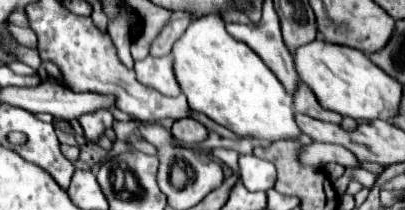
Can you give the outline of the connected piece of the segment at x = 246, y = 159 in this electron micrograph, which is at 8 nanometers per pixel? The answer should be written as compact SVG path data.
M243 154L239 156L239 172L241 172L241 182L245 184L247 190L269 190L275 184L277 172L271 162L261 160L253 154Z

